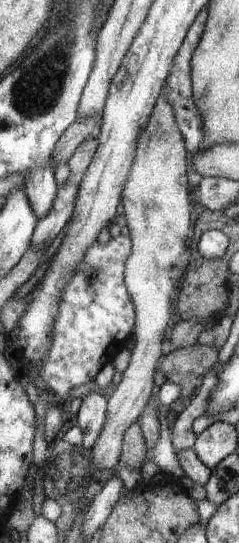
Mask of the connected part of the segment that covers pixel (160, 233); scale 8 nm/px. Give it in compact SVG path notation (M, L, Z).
M164 84L161 94L155 101L154 111L137 141L136 156L123 191L123 208L121 211L125 215L126 226L129 229L128 236L131 238L131 253L127 257L123 280L135 308L136 320L134 327L131 329L135 339L134 348L130 351L128 365L121 373L121 380L114 387L112 394L106 397L107 411L103 429L89 449L91 451L91 462L96 470L114 470L116 463L119 461L121 441L125 429L131 426L134 421L137 421L142 409L146 407L146 401L151 395L150 389L153 386L152 376L155 373L155 365L161 356L160 343L168 321L168 309L170 309L170 303L174 303L176 290L178 289L178 286L174 286L174 281L180 283L182 273L184 273L191 255L191 245L186 240L191 224L188 215L192 207L188 202L187 195L189 191L185 175L186 149L180 130L176 126L175 117L173 117L173 107L165 96L164 92L166 91L167 87Z

